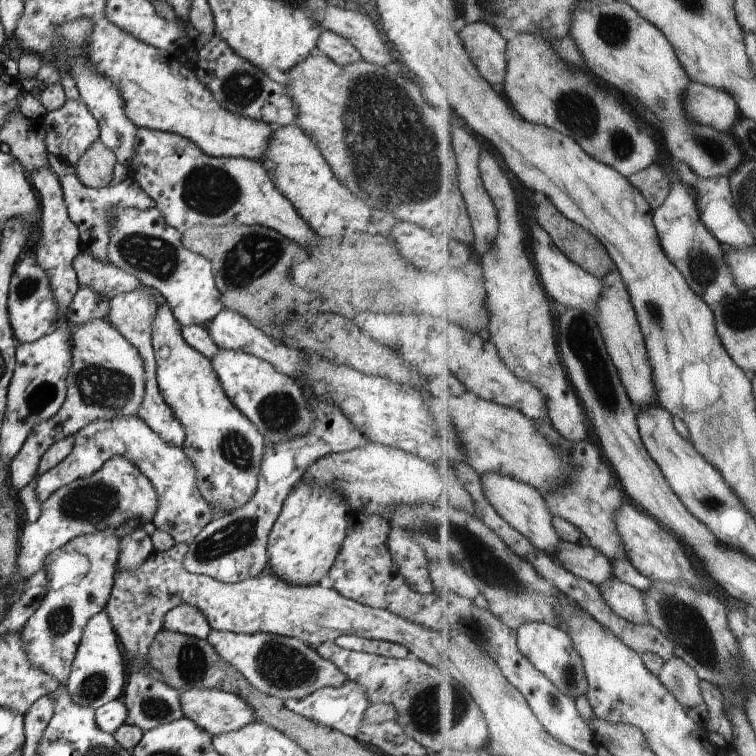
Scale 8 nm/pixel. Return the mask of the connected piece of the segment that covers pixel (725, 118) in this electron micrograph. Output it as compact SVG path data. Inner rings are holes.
M696 81L690 83L685 107L690 120L730 133L740 118L737 98L725 90Z

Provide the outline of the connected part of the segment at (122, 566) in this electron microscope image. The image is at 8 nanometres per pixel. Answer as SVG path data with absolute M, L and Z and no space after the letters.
M139 526L120 540L120 552L117 560L117 572L134 573L153 552L153 544L147 532Z

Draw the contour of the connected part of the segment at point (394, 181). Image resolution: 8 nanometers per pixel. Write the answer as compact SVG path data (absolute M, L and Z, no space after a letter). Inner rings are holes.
M309 54L304 60L298 62L297 65L290 67L288 71L284 72L288 77L288 84L284 85L287 96L293 100L297 113L295 114L295 124L300 127L305 135L318 147L318 150L322 153L324 160L330 165L334 176L343 184L346 185L362 202L365 202L370 209L378 210L380 212L390 213L392 218L402 218L402 220L410 220L410 224L418 225L418 222L422 220L426 226L426 229L434 228L432 234L436 234L441 237L451 237L457 241L463 242L464 244L474 246L476 240L476 229L475 224L472 224L470 220L470 228L468 228L468 222L466 222L466 214L468 214L468 201L465 197L465 192L460 188L460 166L458 166L458 158L456 158L456 151L454 150L454 136L444 136L444 134L438 134L432 130L428 130L428 122L422 122L420 114L422 114L422 108L424 108L424 100L420 100L420 90L414 82L410 82L408 78L400 76L400 74L394 74L392 67L388 70L388 67L381 67L360 59L358 62L340 66L337 65L333 60L330 60L326 55L320 56L320 54ZM444 164L450 166L450 170L444 170ZM430 198L428 202L422 204L422 200ZM456 218L456 230L436 230L438 226L444 226L444 224L438 224L438 222L454 222Z

